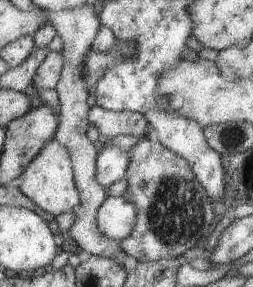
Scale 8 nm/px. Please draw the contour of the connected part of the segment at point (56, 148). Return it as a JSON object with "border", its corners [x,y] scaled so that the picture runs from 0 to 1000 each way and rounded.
{"border":[[[221,484],[194,488],[154,523],[154,533],[111,568],[111,578],[95,582],[71,627],[79,627],[79,662],[142,718],[213,746],[217,756],[253,746],[253,739],[292,739],[312,714],[316,679],[296,638],[273,523],[261,523]]]}

